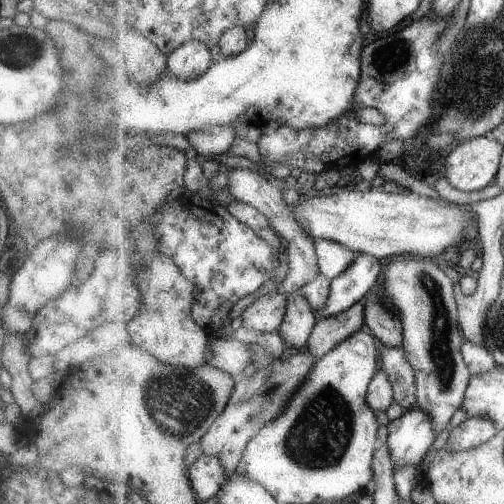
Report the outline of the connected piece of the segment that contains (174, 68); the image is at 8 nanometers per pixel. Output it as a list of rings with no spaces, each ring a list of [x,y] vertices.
[[[189,40],[169,55],[167,72],[182,81],[197,80],[213,64],[212,54],[204,42]]]

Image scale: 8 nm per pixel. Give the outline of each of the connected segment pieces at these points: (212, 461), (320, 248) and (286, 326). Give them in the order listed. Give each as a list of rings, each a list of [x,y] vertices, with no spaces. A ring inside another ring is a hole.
[[[205,453],[188,467],[188,475],[202,503],[217,497],[227,478],[226,468],[219,458]]]
[[[314,239],[314,243],[321,273],[331,281],[347,270],[356,257],[356,252],[343,243],[329,239]]]
[[[302,292],[287,294],[290,296],[290,304],[278,332],[284,341],[285,352],[303,351],[308,346],[318,319]]]

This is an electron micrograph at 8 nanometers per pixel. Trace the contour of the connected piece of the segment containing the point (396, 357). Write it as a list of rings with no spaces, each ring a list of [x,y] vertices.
[[[378,342],[378,358],[381,368],[386,369],[393,383],[395,403],[406,411],[418,408],[416,395],[416,372],[407,358],[404,347]]]

